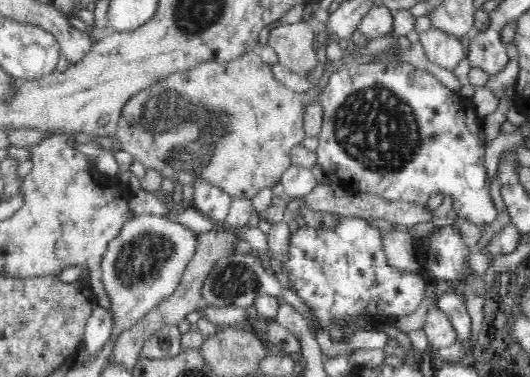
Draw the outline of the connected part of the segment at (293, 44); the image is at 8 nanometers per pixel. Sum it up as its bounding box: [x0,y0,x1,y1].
[268,20,319,77]

